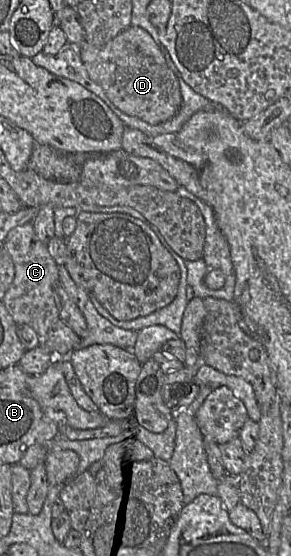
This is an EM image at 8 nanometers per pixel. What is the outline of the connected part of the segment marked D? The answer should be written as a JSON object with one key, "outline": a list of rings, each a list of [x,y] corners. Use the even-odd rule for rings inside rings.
{"outline":[[[122,33],[102,47],[95,47],[86,40],[78,47],[90,79],[103,88],[117,109],[151,125],[161,124],[176,115],[182,102],[179,77],[124,39]]]}

